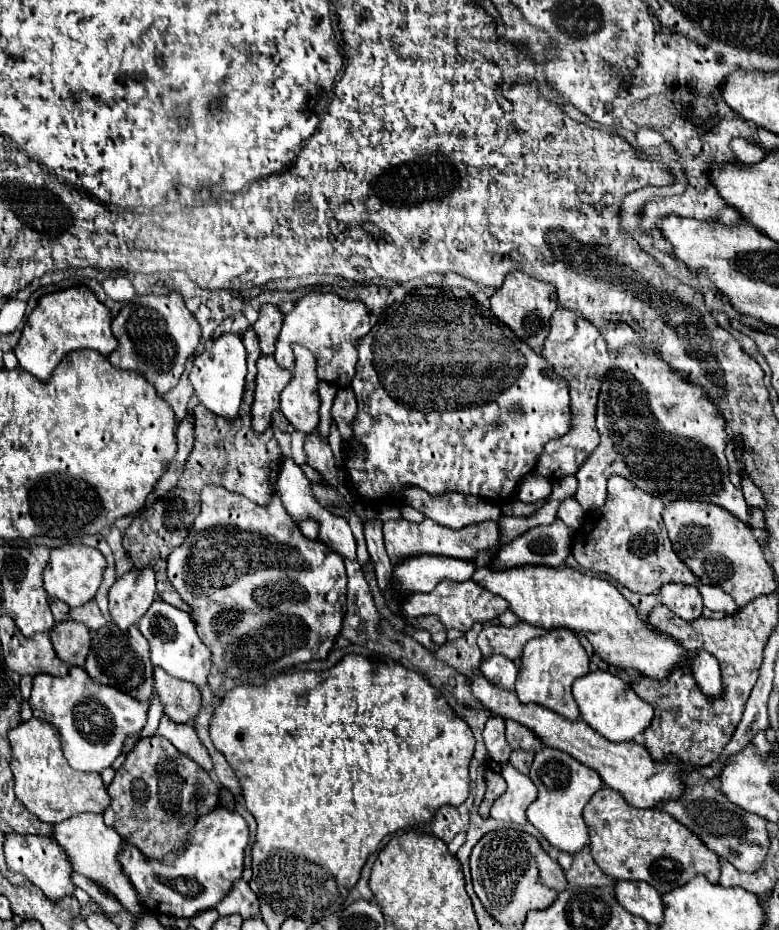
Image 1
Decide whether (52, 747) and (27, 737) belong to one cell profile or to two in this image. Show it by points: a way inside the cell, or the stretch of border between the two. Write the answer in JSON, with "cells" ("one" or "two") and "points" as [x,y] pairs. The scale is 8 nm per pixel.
{"cells":"one","points":[[49,740]]}

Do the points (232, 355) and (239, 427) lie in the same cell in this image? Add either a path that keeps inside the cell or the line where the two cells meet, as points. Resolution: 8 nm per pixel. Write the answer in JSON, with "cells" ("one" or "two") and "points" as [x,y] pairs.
{"cells":"two","points":[[200,404],[208,408],[217,417],[227,418],[228,420],[238,417],[247,374],[247,352],[245,351],[242,337]]}

